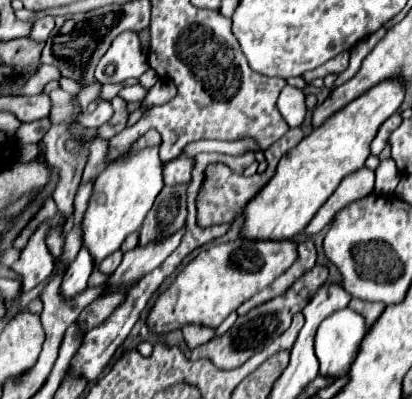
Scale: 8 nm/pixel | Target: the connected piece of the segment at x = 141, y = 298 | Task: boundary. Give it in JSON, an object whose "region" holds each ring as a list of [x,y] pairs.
{"region":[[[218,152],[194,156],[192,180],[190,180],[190,184],[188,184],[188,218],[186,218],[186,226],[184,226],[184,230],[186,230],[186,232],[184,232],[184,240],[180,242],[180,248],[176,248],[176,252],[172,252],[172,256],[168,256],[168,260],[164,260],[164,264],[160,264],[160,268],[156,268],[156,272],[148,272],[148,274],[126,294],[124,302],[116,308],[116,312],[112,312],[112,316],[108,316],[108,320],[104,320],[104,324],[100,324],[100,328],[92,328],[92,332],[88,332],[88,334],[84,336],[84,342],[82,342],[78,354],[72,358],[70,368],[72,368],[74,372],[80,372],[82,376],[86,376],[86,380],[92,382],[92,380],[96,380],[96,378],[100,376],[102,368],[108,364],[108,360],[112,358],[112,354],[116,352],[116,348],[126,340],[126,336],[130,334],[132,326],[134,326],[136,320],[140,318],[140,312],[146,308],[150,296],[160,288],[160,284],[162,284],[170,274],[174,274],[174,270],[178,268],[178,264],[180,264],[194,248],[204,246],[206,242],[210,242],[210,240],[222,236],[222,234],[228,230],[228,226],[210,226],[210,228],[200,228],[200,226],[196,226],[196,204],[194,204],[194,202],[196,202],[198,188],[200,188],[200,184],[202,184],[202,180],[204,180],[204,170],[206,170],[206,166],[212,164],[212,162],[224,162],[224,164],[230,166],[234,172],[244,172],[244,170],[254,162],[254,152],[244,152],[244,154],[240,154],[240,156],[228,156],[228,154],[218,154]]]}

